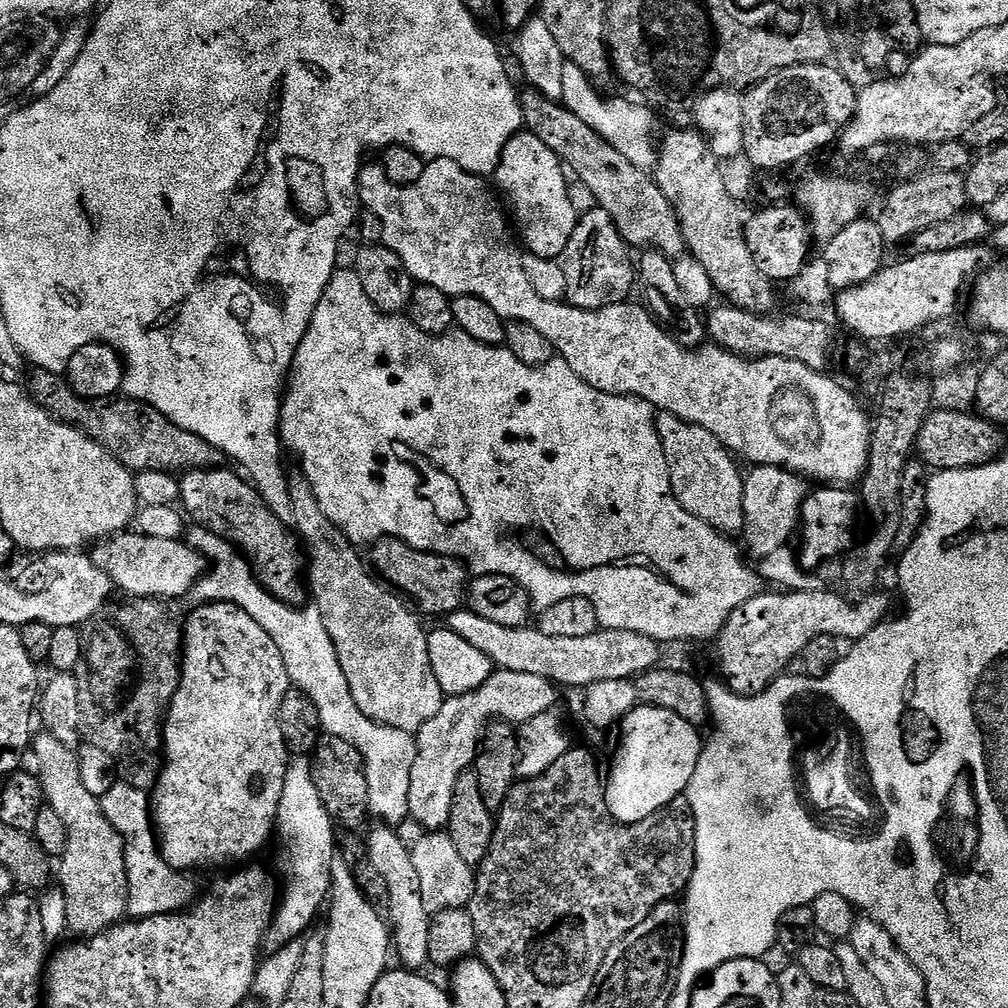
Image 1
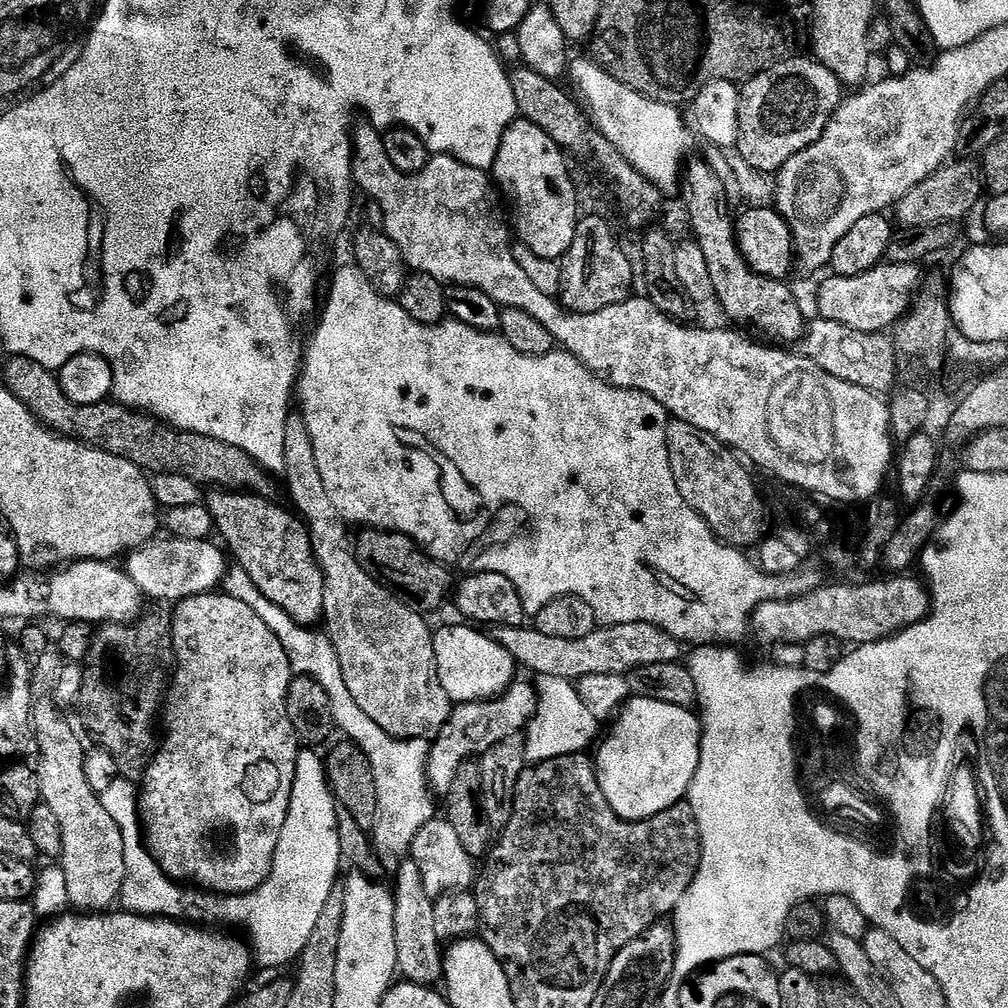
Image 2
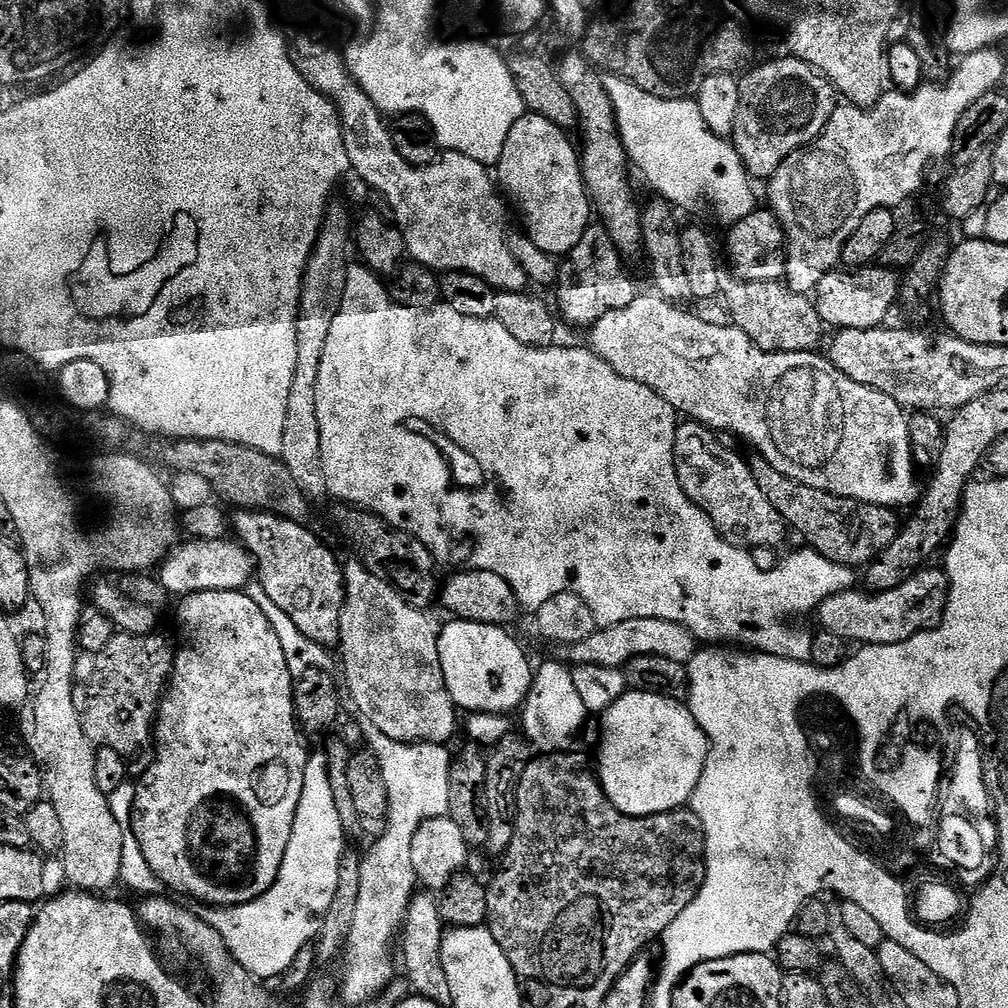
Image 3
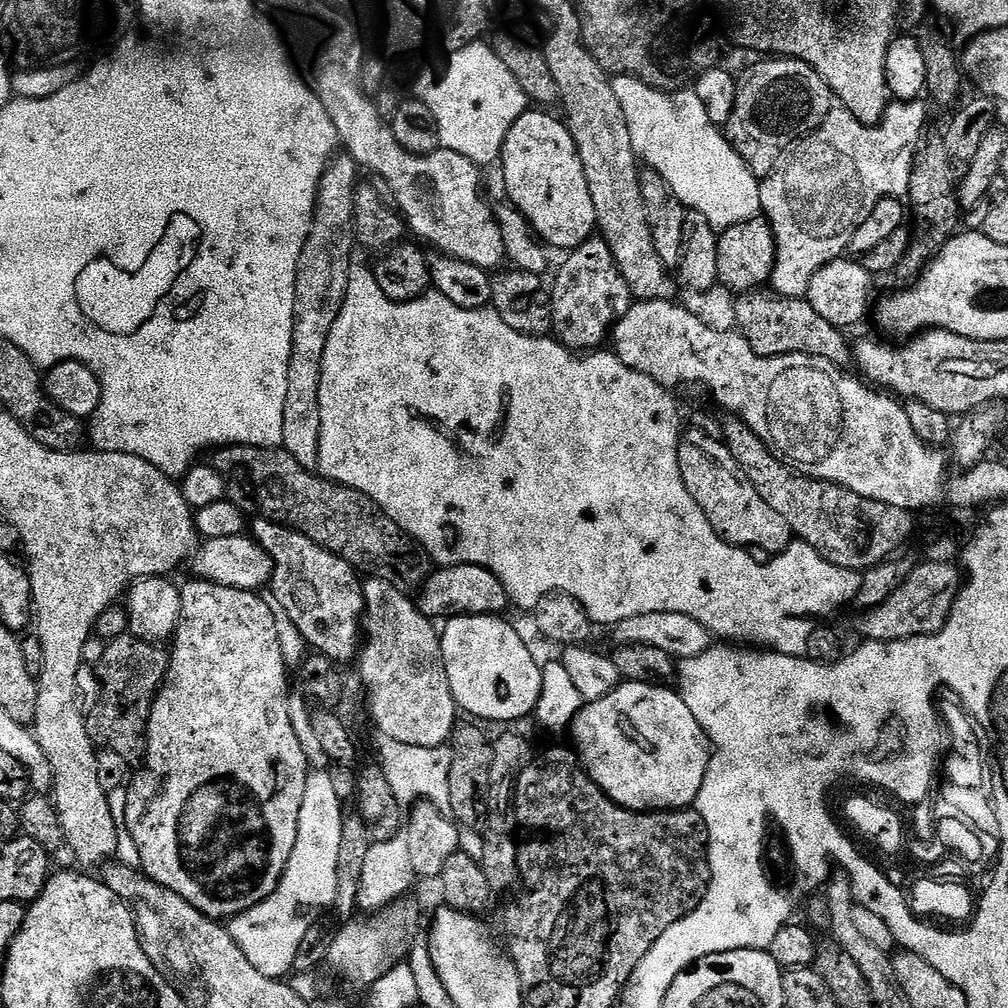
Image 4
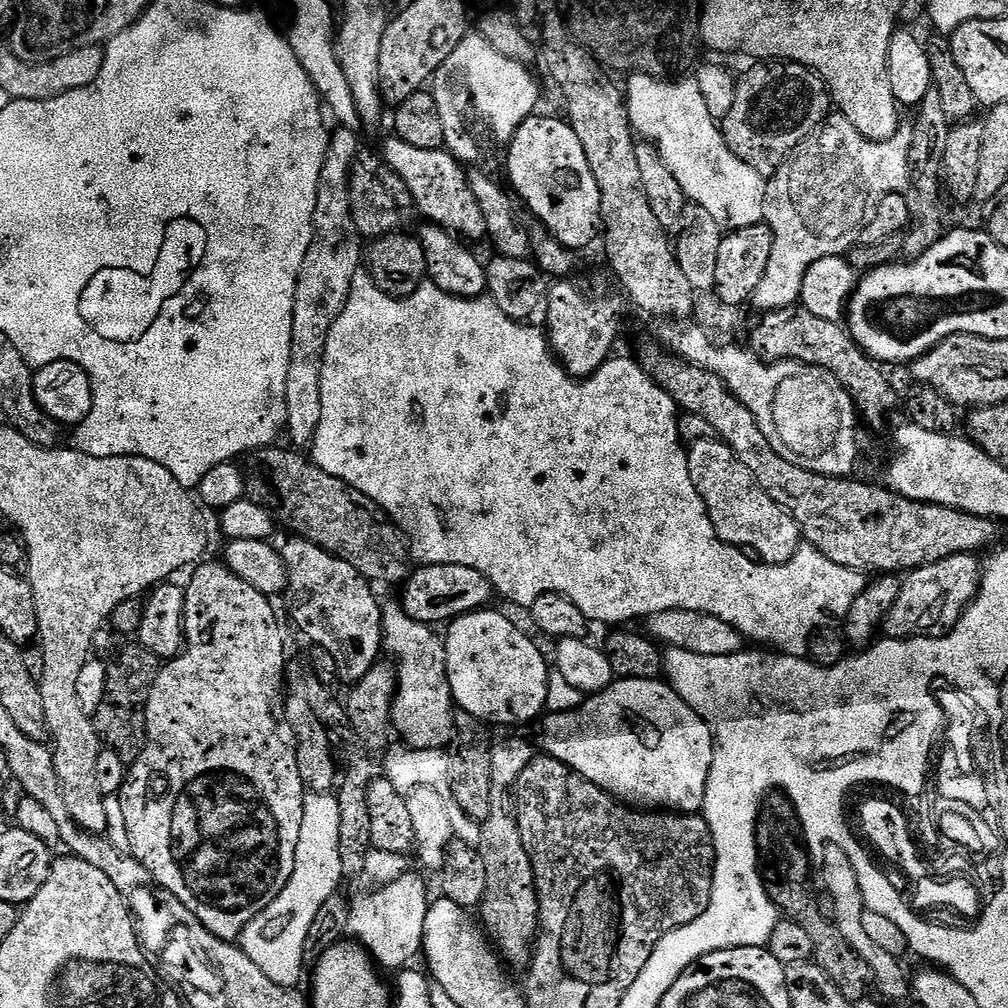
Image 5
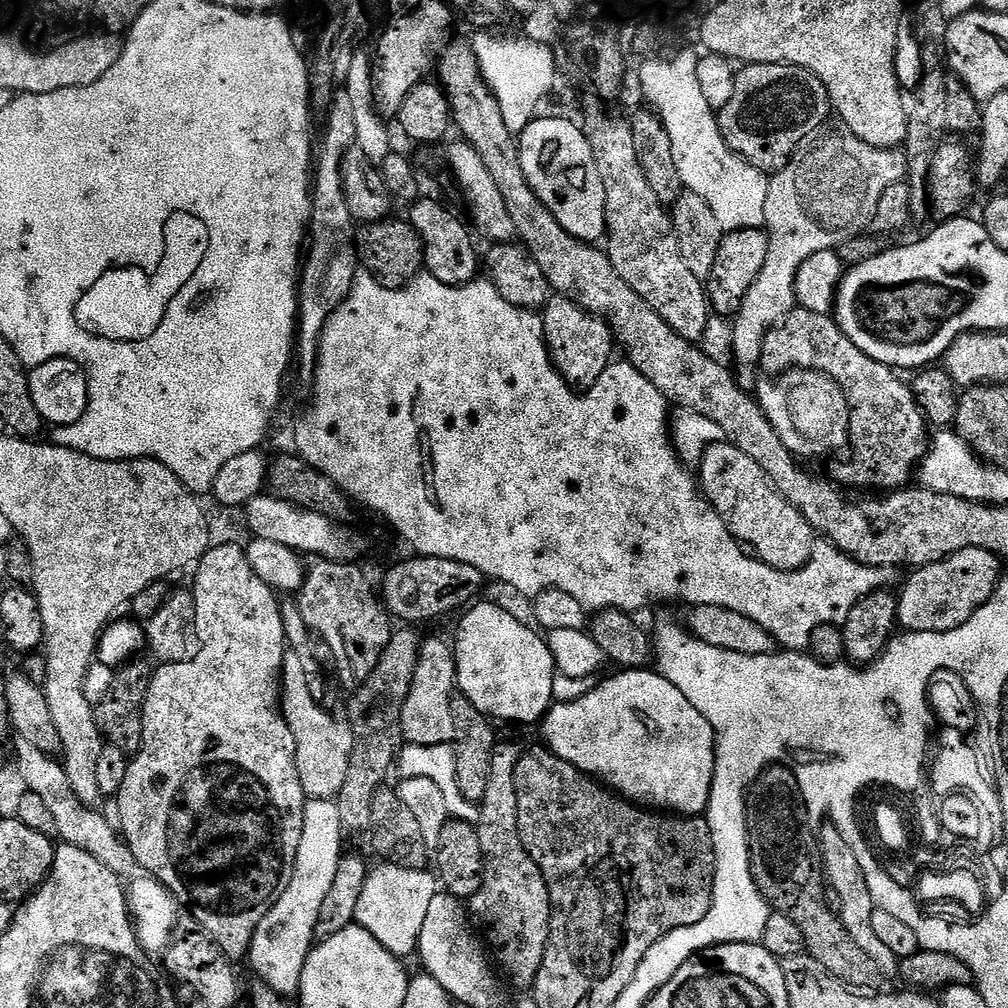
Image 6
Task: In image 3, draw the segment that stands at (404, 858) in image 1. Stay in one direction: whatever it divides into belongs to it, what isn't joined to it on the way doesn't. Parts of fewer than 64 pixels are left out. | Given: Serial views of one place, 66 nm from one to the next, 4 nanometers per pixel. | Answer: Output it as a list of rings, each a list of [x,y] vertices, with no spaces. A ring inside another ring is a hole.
[[[432,894],[413,895],[404,915],[402,931],[398,936],[398,952],[404,955],[404,972],[411,991],[417,996],[424,996],[438,1006],[451,1005],[449,981],[442,966],[440,947],[446,933],[446,925],[440,918],[440,905]]]

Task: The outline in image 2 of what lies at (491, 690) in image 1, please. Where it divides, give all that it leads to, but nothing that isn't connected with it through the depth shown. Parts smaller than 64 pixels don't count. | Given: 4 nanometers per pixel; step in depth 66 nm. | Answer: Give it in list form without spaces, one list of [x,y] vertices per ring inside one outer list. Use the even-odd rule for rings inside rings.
[[[523,678],[517,679],[505,692],[493,696],[491,700],[456,704],[448,715],[448,721],[435,733],[428,749],[428,783],[431,791],[447,794],[454,782],[454,774],[458,774],[463,764],[480,758],[494,746],[519,737],[527,729],[535,709],[535,687]]]

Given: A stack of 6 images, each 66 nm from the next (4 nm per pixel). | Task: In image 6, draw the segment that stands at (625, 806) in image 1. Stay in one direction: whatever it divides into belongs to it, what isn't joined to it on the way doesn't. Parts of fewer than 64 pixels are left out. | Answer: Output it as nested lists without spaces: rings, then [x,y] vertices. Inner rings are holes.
[[[620,670],[615,674],[617,676],[602,681],[597,688],[589,687],[584,695],[579,696],[576,700],[571,700],[565,704],[553,703],[542,721],[543,743],[558,758],[570,762],[578,770],[588,773],[599,783],[637,806],[643,806],[648,810],[663,810],[665,813],[681,816],[698,816],[707,813],[708,799],[714,778],[714,762],[716,761],[716,731],[712,729],[710,722],[706,722],[706,718],[702,718],[702,714],[698,714],[698,710],[694,710],[694,706],[690,706],[690,702],[686,702],[686,694],[682,694],[682,690],[678,690],[678,686],[671,684],[665,676],[661,676],[659,671]]]

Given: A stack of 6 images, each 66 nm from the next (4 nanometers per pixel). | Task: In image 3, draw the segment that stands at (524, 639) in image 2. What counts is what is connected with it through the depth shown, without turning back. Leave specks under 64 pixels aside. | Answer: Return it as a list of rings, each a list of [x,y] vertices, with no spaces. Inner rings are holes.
[[[630,618],[626,622],[618,622],[617,624],[606,624],[597,627],[585,641],[577,644],[567,645],[566,652],[572,659],[573,665],[593,664],[594,666],[604,666],[606,668],[623,669],[628,661],[638,658],[639,656],[657,656],[663,660],[669,660],[675,664],[687,665],[688,661],[696,655],[698,651],[698,641],[695,636],[691,636],[681,624],[674,622],[666,622],[662,618]]]

